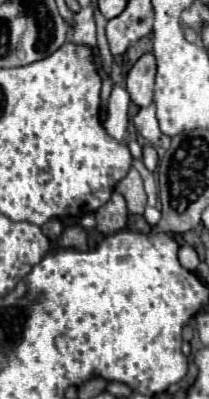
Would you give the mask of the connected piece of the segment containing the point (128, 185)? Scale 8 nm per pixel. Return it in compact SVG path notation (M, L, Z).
M132 167L128 171L128 175L116 185L116 191L122 193L126 197L128 203L128 211L134 215L142 215L144 207L146 207L146 193L144 193L144 185L142 185L142 177L140 173Z

